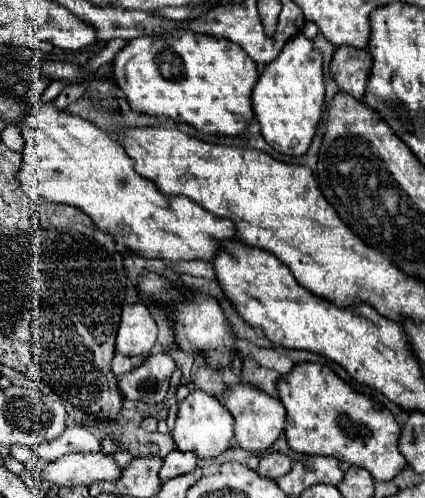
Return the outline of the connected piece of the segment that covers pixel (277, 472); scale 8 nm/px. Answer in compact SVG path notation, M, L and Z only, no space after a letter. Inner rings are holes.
M268 453L268 455L264 455L260 459L260 465L258 465L256 471L258 471L260 477L278 481L290 469L292 469L292 459L288 455L284 455L284 453Z

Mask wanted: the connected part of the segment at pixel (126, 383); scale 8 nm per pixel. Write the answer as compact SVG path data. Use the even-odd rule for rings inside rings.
M168 353L150 355L140 367L120 377L120 393L130 401L142 401L148 405L162 403L170 389L170 377L174 369L176 365Z

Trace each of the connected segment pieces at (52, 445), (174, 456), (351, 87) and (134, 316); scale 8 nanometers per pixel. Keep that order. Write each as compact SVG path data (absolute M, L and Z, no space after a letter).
M68 427L60 437L48 443L42 443L38 449L40 457L46 461L58 459L60 455L66 455L66 453L78 453L78 451L82 453L100 451L100 439L84 427Z
M174 449L164 457L164 465L160 469L160 479L166 481L176 475L184 475L188 471L194 471L196 465L198 465L198 457L194 453Z
M348 45L336 47L330 63L330 75L340 91L352 95L354 99L362 99L370 63L372 61L366 49L356 49Z
M144 301L126 305L116 335L116 351L128 357L148 355L152 345L156 343L156 335L158 327L150 307Z

